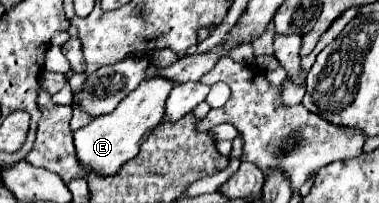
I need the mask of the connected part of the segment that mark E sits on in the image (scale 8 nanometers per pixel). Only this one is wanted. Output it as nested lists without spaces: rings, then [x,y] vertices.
[[[146,77],[128,97],[124,97],[124,101],[120,101],[120,105],[112,113],[96,117],[90,125],[74,131],[78,159],[84,165],[88,165],[90,171],[114,175],[120,169],[120,165],[138,155],[138,149],[148,137],[148,133],[152,133],[152,129],[164,119],[164,105],[172,89],[172,81],[164,77]]]

